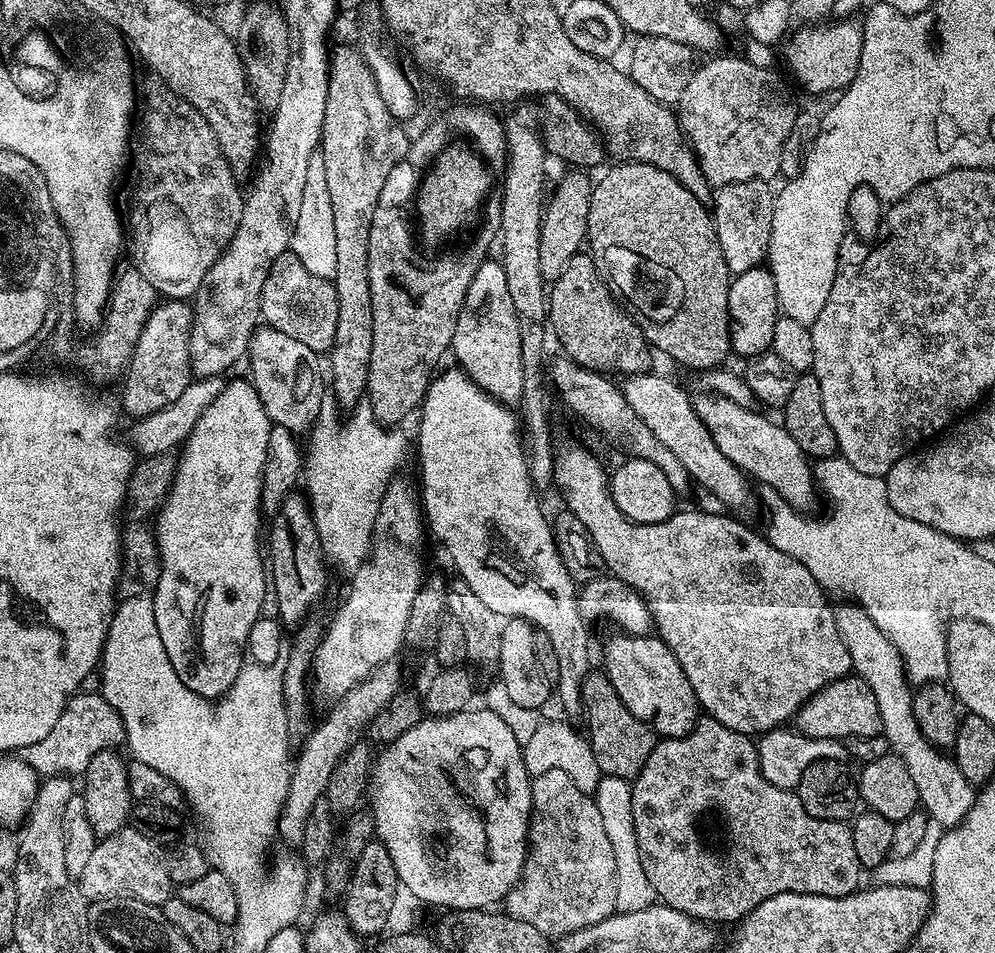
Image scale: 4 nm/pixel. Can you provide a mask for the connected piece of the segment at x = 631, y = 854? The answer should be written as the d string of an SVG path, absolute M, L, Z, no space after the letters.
M601 775L594 799L599 813L602 814L603 829L610 838L611 849L614 850L614 863L617 867L615 874L616 912L646 910L652 904L657 903L658 897L654 886L650 886L650 878L646 878L646 870L642 870L642 858L638 854L638 842L634 834L631 783L617 776Z

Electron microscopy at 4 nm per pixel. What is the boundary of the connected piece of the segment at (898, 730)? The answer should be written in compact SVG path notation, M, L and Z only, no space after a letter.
M848 602L845 605L845 608L835 609L838 634L842 642L846 642L846 650L850 650L852 672L866 682L870 690L874 690L881 735L887 738L889 751L902 758L910 778L914 779L914 786L918 788L920 803L929 819L944 828L956 827L973 808L975 787L966 782L955 759L938 751L921 733L913 714L913 689L900 652L855 603Z

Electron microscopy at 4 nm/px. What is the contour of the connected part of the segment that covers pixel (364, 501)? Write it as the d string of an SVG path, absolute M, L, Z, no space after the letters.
M325 394L319 426L311 429L308 444L306 440L307 495L325 557L351 574L372 551L374 522L382 498L388 493L388 485L397 479L396 471L404 460L404 436L395 427L378 423L367 402L351 409L341 428L336 425L336 412L335 396Z

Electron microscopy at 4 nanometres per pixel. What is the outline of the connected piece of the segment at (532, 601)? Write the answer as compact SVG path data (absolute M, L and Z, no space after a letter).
M451 366L444 373L433 375L432 383L428 385L424 395L424 403L418 409L420 425L416 428L416 456L420 459L420 488L418 487L418 499L422 505L422 515L426 521L426 528L429 533L436 535L436 540L448 551L448 556L452 559L452 564L456 567L455 575L474 590L489 610L494 610L494 614L502 614L505 618L515 618L527 620L533 629L539 630L550 638L554 651L558 654L558 678L554 682L554 696L560 699L560 704L569 712L567 715L580 716L584 711L582 702L582 682L587 678L590 671L588 665L588 628L589 625L580 617L580 607L576 602L578 595L577 581L572 579L572 575L566 570L562 562L556 543L552 537L552 525L549 517L540 506L540 496L536 488L532 485L530 474L527 472L527 464L524 461L525 445L522 443L522 436L518 425L518 416L509 405L500 403L486 390L482 390L474 381L462 371L458 366Z

